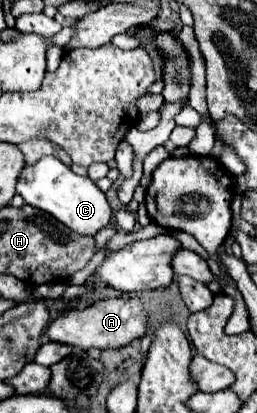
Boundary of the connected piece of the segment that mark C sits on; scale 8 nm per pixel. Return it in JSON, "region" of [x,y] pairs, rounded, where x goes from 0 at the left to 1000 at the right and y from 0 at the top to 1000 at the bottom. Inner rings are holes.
{"region":[[[210,375],[163,380],[140,400],[101,400],[70,433],[62,462],[109,496],[195,516],[210,530],[226,530],[304,569],[366,574],[397,550],[428,540],[436,525],[436,506],[412,487],[412,472],[358,443],[358,433],[280,419],[272,404],[233,395],[233,385]]]}

